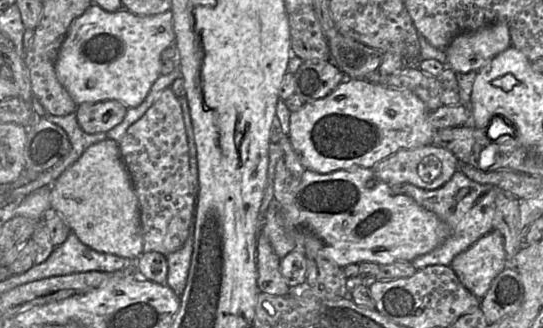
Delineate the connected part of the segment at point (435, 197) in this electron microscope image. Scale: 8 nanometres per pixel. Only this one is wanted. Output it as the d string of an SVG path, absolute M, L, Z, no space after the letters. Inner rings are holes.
M460 168L447 183L435 190L425 190L409 183L404 183L403 186L405 195L436 214L449 228L449 235L439 246L411 261L416 270L431 265L450 266L456 255L468 249L478 239L493 230L495 200L500 190L492 185L472 181L460 171Z

